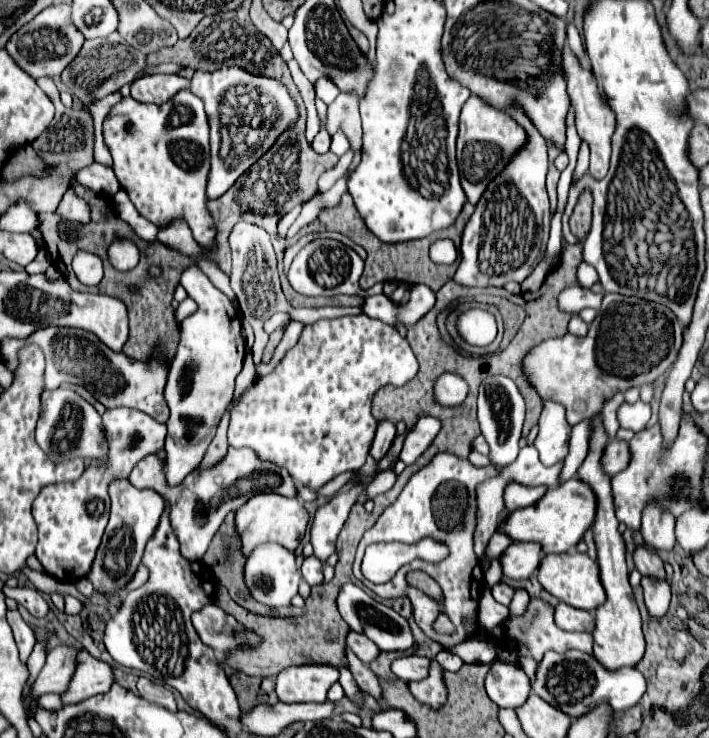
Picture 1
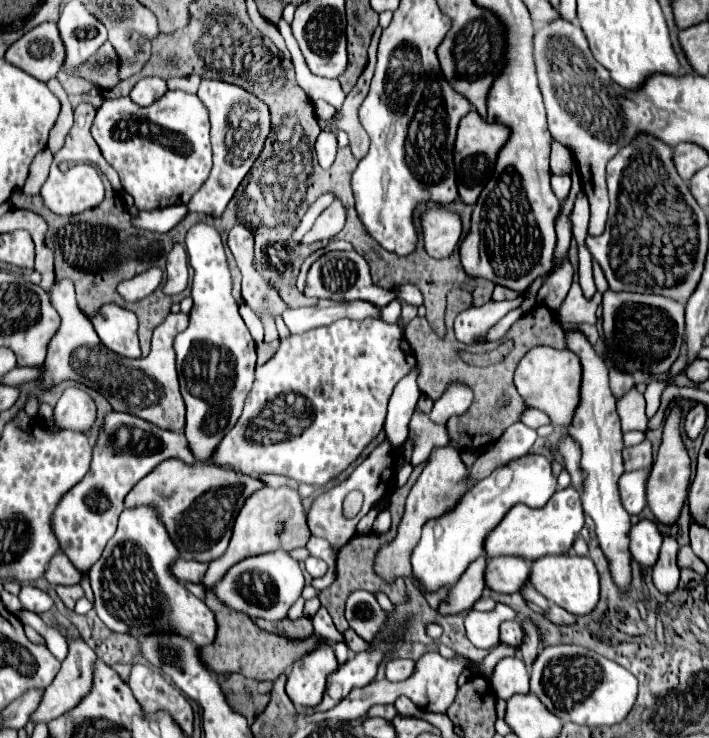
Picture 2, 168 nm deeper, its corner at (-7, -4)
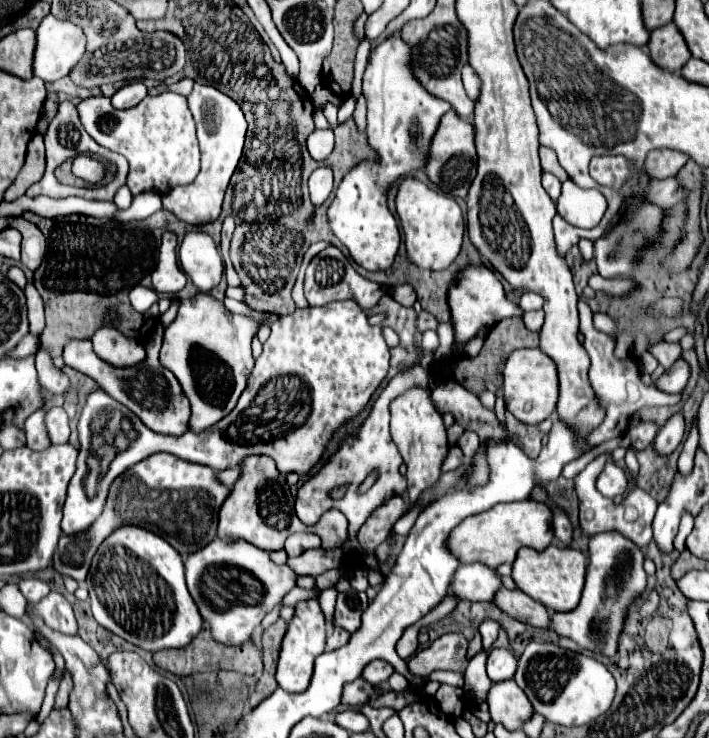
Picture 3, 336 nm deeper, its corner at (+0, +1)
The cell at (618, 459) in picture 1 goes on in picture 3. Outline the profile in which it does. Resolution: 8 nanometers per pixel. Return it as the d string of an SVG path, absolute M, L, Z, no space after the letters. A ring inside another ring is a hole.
M641 419L639 425L635 425L633 429L629 429L631 445L633 445L637 451L647 449L647 447L653 443L657 431L659 431L659 425L657 425L657 423L651 423L651 421L643 421L643 419Z

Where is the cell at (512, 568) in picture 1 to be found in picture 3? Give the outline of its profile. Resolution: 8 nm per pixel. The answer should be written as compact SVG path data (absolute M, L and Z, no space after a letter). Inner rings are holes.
M481 563L461 565L457 575L453 575L451 595L459 601L491 601L495 591L501 587L501 579L495 569L489 569Z

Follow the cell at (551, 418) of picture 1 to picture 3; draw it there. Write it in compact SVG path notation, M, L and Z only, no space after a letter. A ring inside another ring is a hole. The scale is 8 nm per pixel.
M605 452L599 455L592 462L573 479L575 481L575 491L577 491L577 497L579 497L579 527L581 527L581 533L585 537L593 537L597 533L603 533L603 531L619 531L623 533L625 537L629 537L635 545L639 547L647 547L649 541L653 539L653 517L655 517L655 509L657 509L657 501L647 493L643 491L639 485L637 485L637 477L633 479L633 489L627 493L627 499L623 499L621 503L613 503L613 499L607 499L603 497L599 491L597 491L596 480L603 470L605 463L609 459L610 452Z

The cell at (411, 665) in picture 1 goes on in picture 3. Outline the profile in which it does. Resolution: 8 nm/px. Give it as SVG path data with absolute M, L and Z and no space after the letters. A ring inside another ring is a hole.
M377 659L377 661L365 665L365 671L361 673L361 677L363 677L367 683L373 683L373 685L385 685L391 673L393 673L393 667L391 667L389 663Z

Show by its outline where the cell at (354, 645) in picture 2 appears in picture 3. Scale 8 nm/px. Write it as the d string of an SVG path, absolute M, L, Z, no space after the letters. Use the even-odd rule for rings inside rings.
M335 627L333 633L327 637L327 649L337 649L337 647L343 647L347 641L349 641L351 633L349 631L343 631L341 627Z

